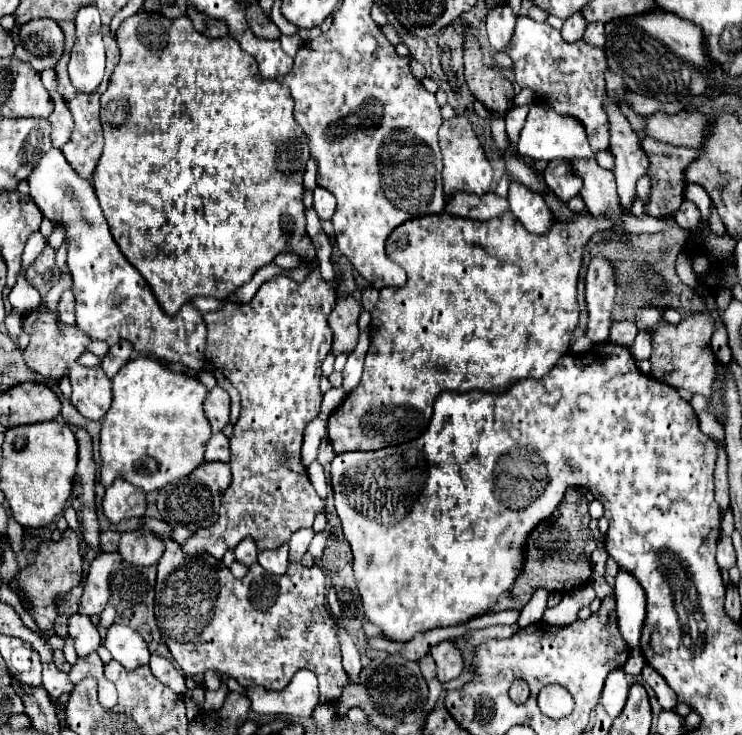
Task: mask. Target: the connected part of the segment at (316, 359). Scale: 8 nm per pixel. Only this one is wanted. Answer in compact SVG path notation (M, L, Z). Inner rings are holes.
M316 269L314 273L310 273L306 277L304 283L296 283L294 279L290 277L276 277L274 281L268 281L264 283L258 293L252 297L250 303L246 305L238 305L238 303L230 303L226 301L222 305L222 309L218 311L210 311L204 315L204 321L208 323L208 345L206 345L206 361L220 369L222 375L240 391L240 397L242 397L242 411L240 411L240 417L238 421L234 423L234 433L230 437L230 467L232 467L232 483L230 487L224 491L222 495L222 505L220 505L220 513L218 513L218 521L212 525L212 527L206 527L206 529L198 529L194 531L194 535L190 535L184 543L182 543L182 551L184 555L188 557L196 557L196 555L212 555L216 559L222 559L224 553L228 549L234 549L242 539L250 537L254 539L258 551L268 551L268 549L278 549L282 547L284 543L290 541L292 533L302 529L302 527L312 527L314 523L314 517L320 513L320 511L326 511L326 501L318 497L318 493L314 491L310 479L308 479L308 473L306 473L306 467L302 463L302 455L300 455L300 449L302 449L302 439L304 439L304 427L308 425L308 421L312 421L318 413L320 413L320 403L322 403L322 391L320 391L320 377L322 377L322 361L326 359L326 355L330 353L332 349L332 331L328 327L328 313L332 311L336 303L336 283L326 283L320 275L320 271Z

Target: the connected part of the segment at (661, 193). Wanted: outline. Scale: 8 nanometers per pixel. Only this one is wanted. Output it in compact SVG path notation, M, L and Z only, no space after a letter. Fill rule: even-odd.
M640 139L640 147L648 155L648 161L650 161L648 177L652 181L650 199L648 199L648 203L644 203L644 213L650 217L672 217L684 201L684 187L686 187L684 171L688 167L688 163L692 163L692 159L696 159L698 149L676 147L676 145L660 143L656 139Z

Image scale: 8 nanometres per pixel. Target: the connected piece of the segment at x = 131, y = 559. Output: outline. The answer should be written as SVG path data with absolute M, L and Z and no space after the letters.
M140 529L122 535L118 553L124 557L124 561L132 565L150 567L160 561L164 553L164 543L158 537L154 537L148 529Z

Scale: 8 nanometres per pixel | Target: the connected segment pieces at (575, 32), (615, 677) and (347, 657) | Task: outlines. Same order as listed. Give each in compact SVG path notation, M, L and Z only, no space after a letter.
M574 13L572 17L568 17L564 21L564 27L562 27L562 35L564 35L564 41L568 43L574 43L574 41L580 41L582 35L586 31L586 21L580 13Z
M623 668L612 671L602 690L602 705L610 715L618 715L624 709L624 703L627 701L630 684L626 679L626 673Z
M340 629L340 643L342 643L342 665L344 665L344 671L348 675L348 679L352 683L358 683L358 677L362 673L362 665L360 665L360 653L356 649L356 645L352 643L348 631Z

